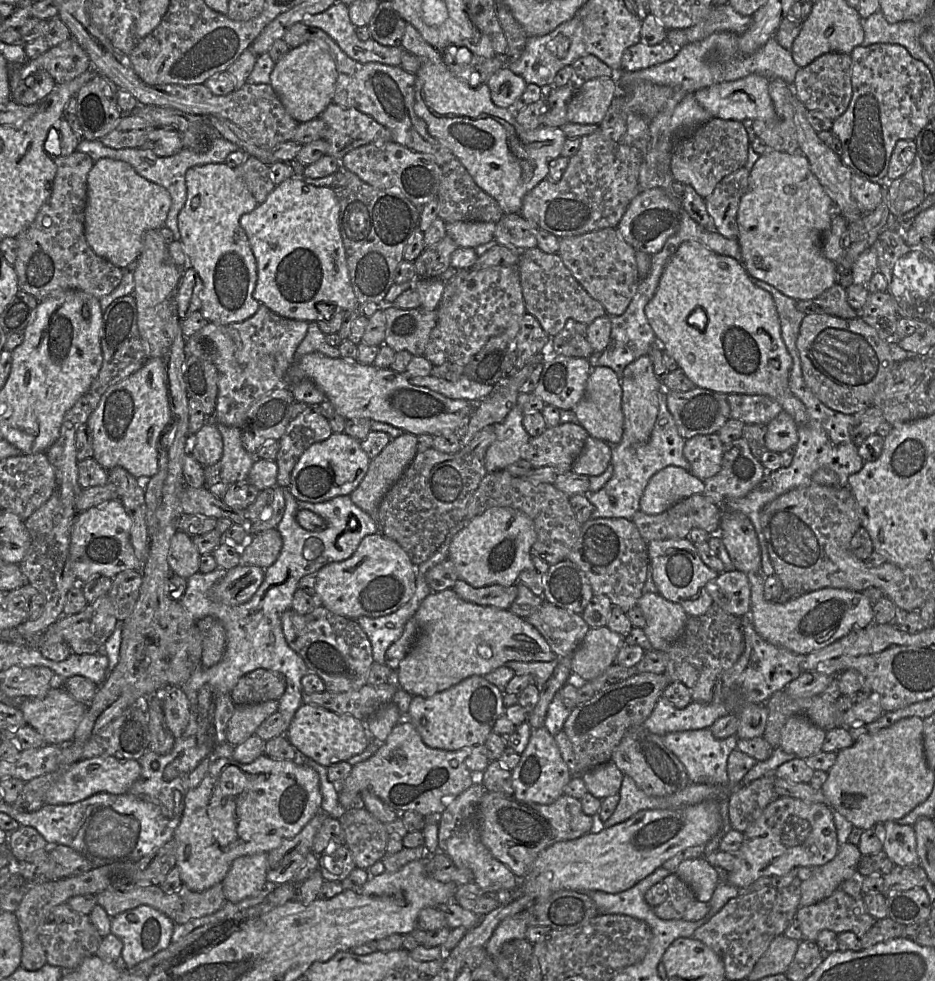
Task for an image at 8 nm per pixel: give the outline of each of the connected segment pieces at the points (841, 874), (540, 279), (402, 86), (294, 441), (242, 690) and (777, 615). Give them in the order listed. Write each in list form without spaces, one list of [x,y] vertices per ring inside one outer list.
[[[845,843],[839,846],[836,856],[824,865],[812,867],[812,875],[801,882],[800,907],[815,904],[829,897],[841,884],[857,877],[862,854],[859,846]]]
[[[538,247],[525,249],[521,251],[518,270],[526,312],[532,314],[539,321],[544,331],[551,338],[556,336],[564,328],[567,320],[569,319],[589,325],[596,318],[607,315],[602,304],[592,298],[582,285],[574,278],[558,253],[545,253]]]
[[[297,22],[287,29],[283,37],[290,49],[310,41],[324,42],[335,61],[337,80],[333,103],[342,108],[355,108],[371,116],[392,134],[392,141],[431,157],[440,167],[455,158],[449,148],[432,137],[425,122],[414,111],[415,75],[400,66],[378,62],[360,63],[347,56],[338,44],[323,30]]]
[[[308,405],[291,420],[279,439],[279,451],[275,459],[278,466],[277,486],[288,488],[293,468],[301,455],[313,444],[325,441],[333,431],[318,405]]]
[[[256,669],[242,676],[230,693],[235,706],[278,701],[286,688],[285,678],[278,672]]]
[[[761,571],[747,573],[751,590],[751,610],[748,615],[757,633],[769,643],[798,654],[808,655],[854,629],[874,623],[872,604],[862,593],[843,588],[823,588],[786,603],[777,603],[764,597],[765,576]]]

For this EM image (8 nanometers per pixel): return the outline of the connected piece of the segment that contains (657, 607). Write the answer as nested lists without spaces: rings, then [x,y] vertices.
[[[643,593],[636,606],[641,609],[645,618],[643,631],[652,648],[665,652],[682,634],[688,614],[681,605],[658,593]]]

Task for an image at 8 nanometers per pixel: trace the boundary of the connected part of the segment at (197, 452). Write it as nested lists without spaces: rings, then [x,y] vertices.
[[[208,419],[195,435],[196,443],[191,455],[203,467],[217,464],[223,455],[223,440],[216,424]]]

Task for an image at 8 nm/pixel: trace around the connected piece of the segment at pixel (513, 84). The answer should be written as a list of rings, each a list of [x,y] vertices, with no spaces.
[[[504,66],[488,79],[487,85],[492,102],[500,108],[509,108],[525,91],[527,83],[523,77]]]

